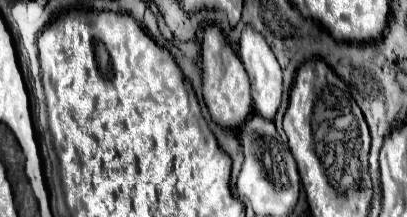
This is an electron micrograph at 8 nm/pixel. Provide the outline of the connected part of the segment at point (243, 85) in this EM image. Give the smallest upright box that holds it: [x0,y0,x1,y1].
[200,25,252,129]

